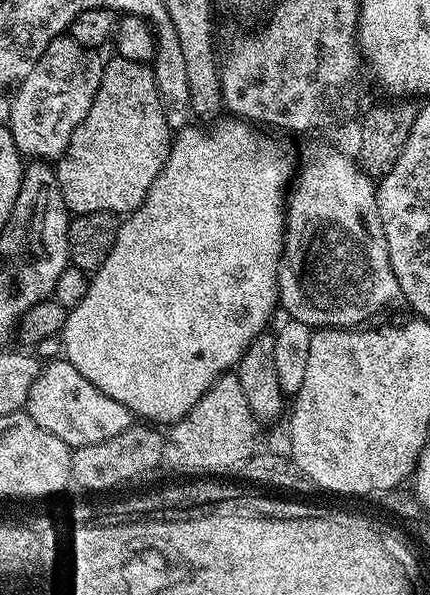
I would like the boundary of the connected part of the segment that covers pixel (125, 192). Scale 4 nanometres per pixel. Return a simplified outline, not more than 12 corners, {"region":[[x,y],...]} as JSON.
{"region":[[116,56],[55,162],[73,216],[133,214],[167,164],[152,69]]}

